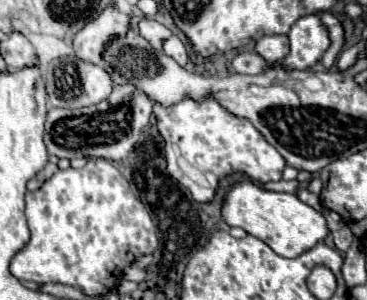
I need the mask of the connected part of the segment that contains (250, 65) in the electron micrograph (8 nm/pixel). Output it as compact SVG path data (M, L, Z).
M242 51L232 59L232 71L236 73L262 73L268 63L254 51Z

